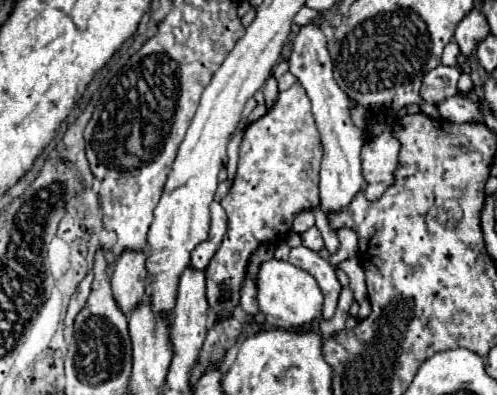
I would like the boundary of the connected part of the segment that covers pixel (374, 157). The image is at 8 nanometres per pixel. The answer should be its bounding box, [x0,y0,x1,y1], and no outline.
[362,104,420,200]

